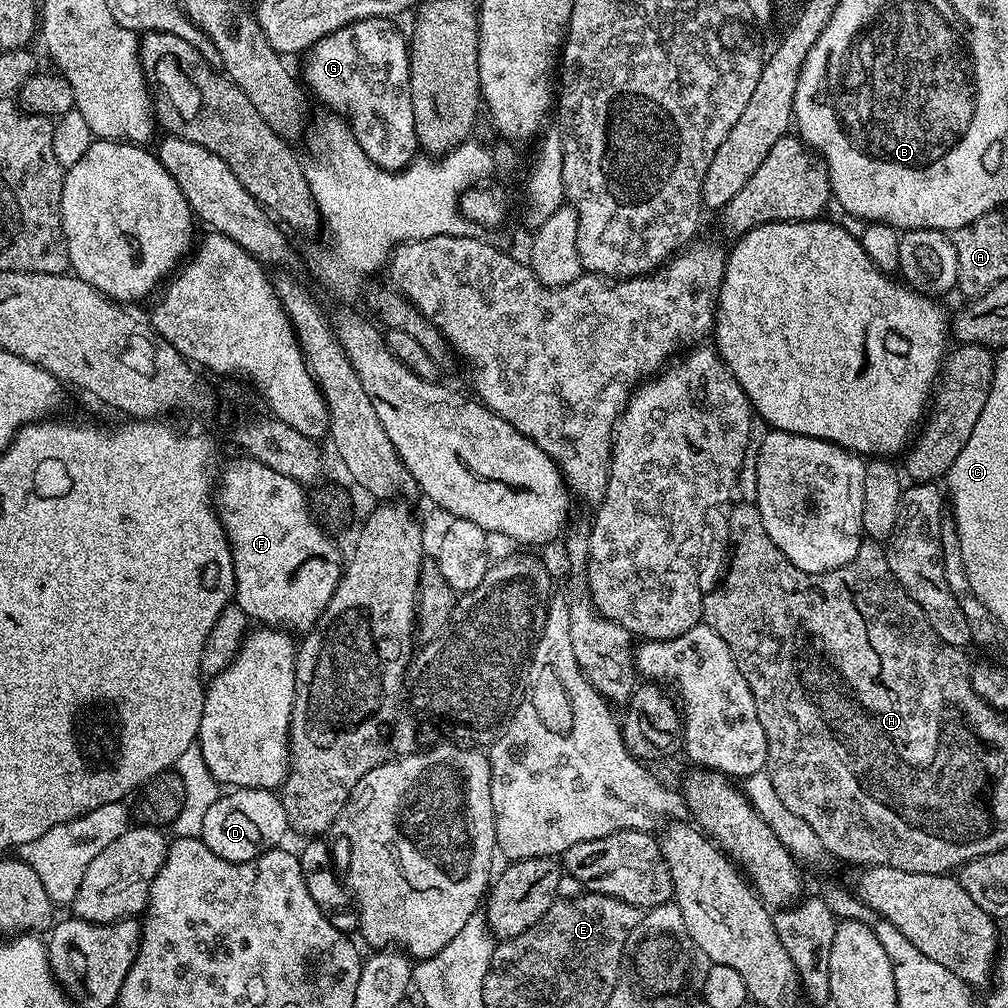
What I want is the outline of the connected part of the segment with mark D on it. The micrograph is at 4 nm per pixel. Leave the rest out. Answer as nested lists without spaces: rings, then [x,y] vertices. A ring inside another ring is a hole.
[[[232,788],[220,794],[207,810],[199,839],[210,846],[218,858],[246,862],[261,852],[267,852],[269,848],[283,845],[284,835],[289,835],[289,832],[286,810],[275,791],[266,788]]]

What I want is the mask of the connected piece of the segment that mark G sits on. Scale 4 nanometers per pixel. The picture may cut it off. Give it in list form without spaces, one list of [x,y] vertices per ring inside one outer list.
[[[370,16],[365,20],[355,20],[352,24],[345,25],[344,28],[337,29],[336,32],[329,33],[321,40],[313,44],[307,49],[304,60],[304,80],[303,83],[309,84],[312,87],[312,92],[328,107],[333,113],[339,114],[346,121],[349,128],[352,129],[354,138],[358,142],[358,146],[362,146],[362,150],[366,154],[366,158],[370,158],[380,168],[385,168],[388,171],[399,171],[409,164],[417,153],[418,145],[416,143],[416,131],[414,130],[414,106],[410,102],[410,90],[408,89],[408,50],[410,47],[409,41],[395,28],[393,21],[386,16]]]

